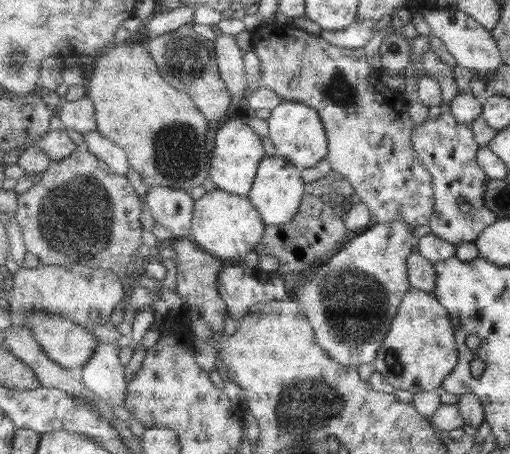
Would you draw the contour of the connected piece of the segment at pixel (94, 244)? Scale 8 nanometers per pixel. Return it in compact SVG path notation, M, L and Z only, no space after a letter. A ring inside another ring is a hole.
M78 148L74 150L66 158L59 161L52 160L50 167L42 174L42 178L37 181L32 188L19 196L19 208L16 214L18 221L25 237L25 246L28 254L36 255L40 262L48 266L70 266L70 264L82 264L82 266L90 266L90 268L108 268L108 270L116 268L125 268L130 271L130 265L137 258L138 251L144 242L142 242L142 200L136 194L136 184L132 184L132 180L128 180L119 173L113 172L108 161L100 159L96 153L86 150L86 148Z

